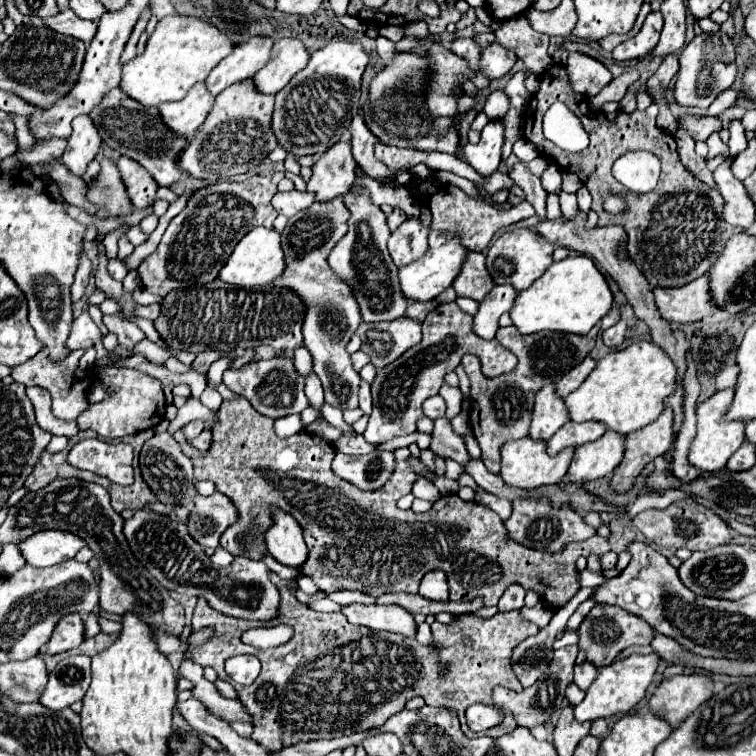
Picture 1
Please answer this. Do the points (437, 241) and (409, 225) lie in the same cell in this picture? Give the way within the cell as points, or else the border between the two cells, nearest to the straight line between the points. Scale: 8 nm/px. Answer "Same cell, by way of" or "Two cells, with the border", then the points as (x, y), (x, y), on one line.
Two cells, with the border (398, 267), (405, 266), (425, 254), (425, 251), (428, 249), (429, 231)

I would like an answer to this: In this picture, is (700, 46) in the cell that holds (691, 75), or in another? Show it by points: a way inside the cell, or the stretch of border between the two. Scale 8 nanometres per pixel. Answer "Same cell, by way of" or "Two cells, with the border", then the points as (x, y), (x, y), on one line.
Same cell, by way of (692, 61)

